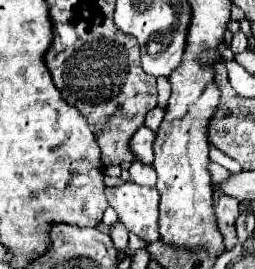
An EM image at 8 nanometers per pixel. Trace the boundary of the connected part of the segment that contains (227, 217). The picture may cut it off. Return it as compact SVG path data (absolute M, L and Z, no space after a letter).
M214 190L214 210L218 214L218 228L222 230L226 248L230 250L236 244L236 216L238 216L238 200L232 196L226 196L220 190Z

